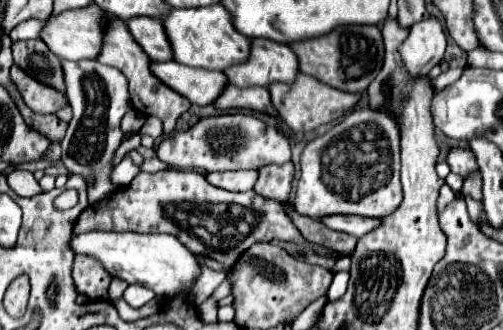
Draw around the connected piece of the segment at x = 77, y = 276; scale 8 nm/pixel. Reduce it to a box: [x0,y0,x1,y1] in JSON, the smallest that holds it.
[71,255,111,301]

